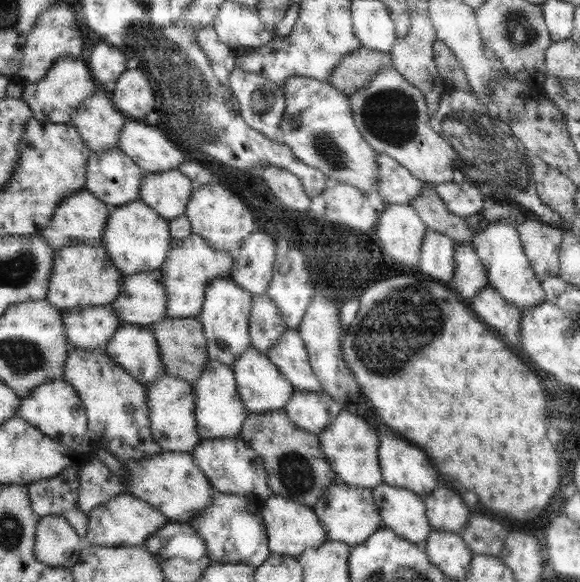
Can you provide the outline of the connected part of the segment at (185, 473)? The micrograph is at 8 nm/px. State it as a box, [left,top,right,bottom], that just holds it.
[119,449,216,524]

